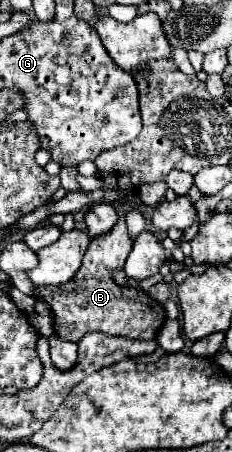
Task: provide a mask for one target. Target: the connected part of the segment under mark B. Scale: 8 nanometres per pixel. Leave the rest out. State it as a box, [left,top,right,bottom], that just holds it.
[34,213,166,341]

